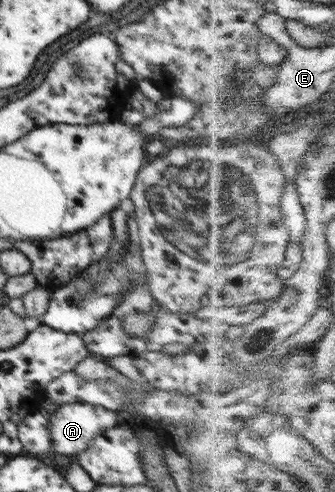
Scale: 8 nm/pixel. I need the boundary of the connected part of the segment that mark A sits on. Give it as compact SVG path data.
M90 403L61 404L47 418L53 450L58 456L81 454L94 437L118 423L118 412Z

